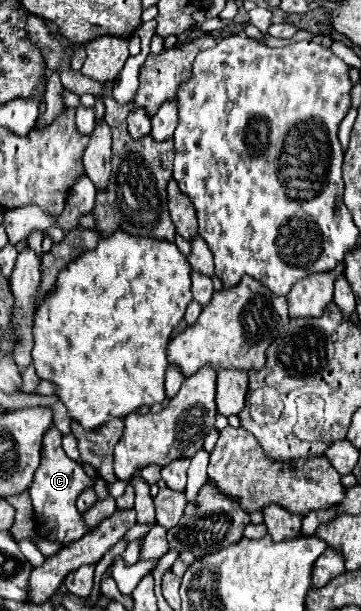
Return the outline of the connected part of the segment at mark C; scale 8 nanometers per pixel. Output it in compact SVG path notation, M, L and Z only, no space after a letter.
M50 427L44 435L42 445L42 461L40 467L34 473L34 481L28 489L34 515L36 515L36 529L38 535L48 537L52 541L60 541L62 545L68 545L72 541L78 541L84 533L90 529L84 525L80 511L76 509L76 497L86 489L92 487L92 477L86 475L82 465L78 461L72 461L64 449L62 449L62 433L56 427Z

